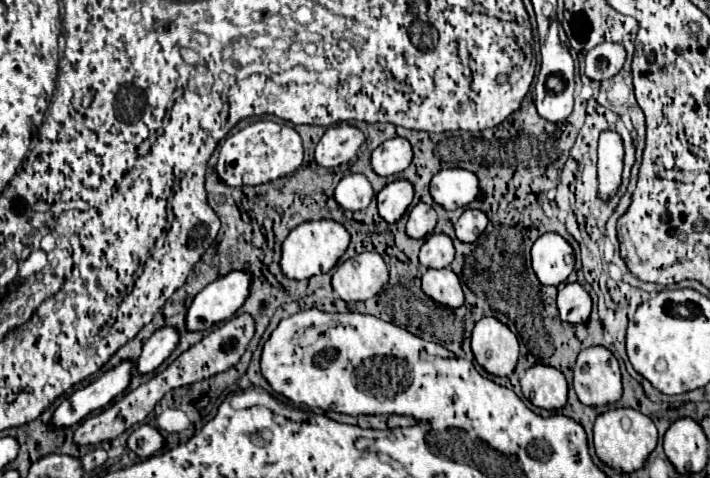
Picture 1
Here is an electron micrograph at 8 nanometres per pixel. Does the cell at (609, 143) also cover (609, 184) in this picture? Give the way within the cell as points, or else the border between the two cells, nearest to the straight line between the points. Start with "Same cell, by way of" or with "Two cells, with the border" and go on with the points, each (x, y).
Same cell, by way of (613, 164)

